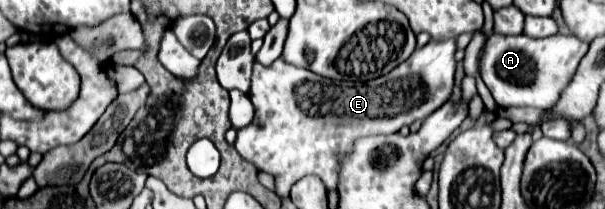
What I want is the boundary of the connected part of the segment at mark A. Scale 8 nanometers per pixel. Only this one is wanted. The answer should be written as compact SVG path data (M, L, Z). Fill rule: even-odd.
M491 34L487 40L487 50L481 60L481 78L495 98L497 106L531 106L549 110L557 104L561 92L573 78L577 64L585 56L589 44L577 36L555 34L549 38L529 38L521 36L501 36Z

